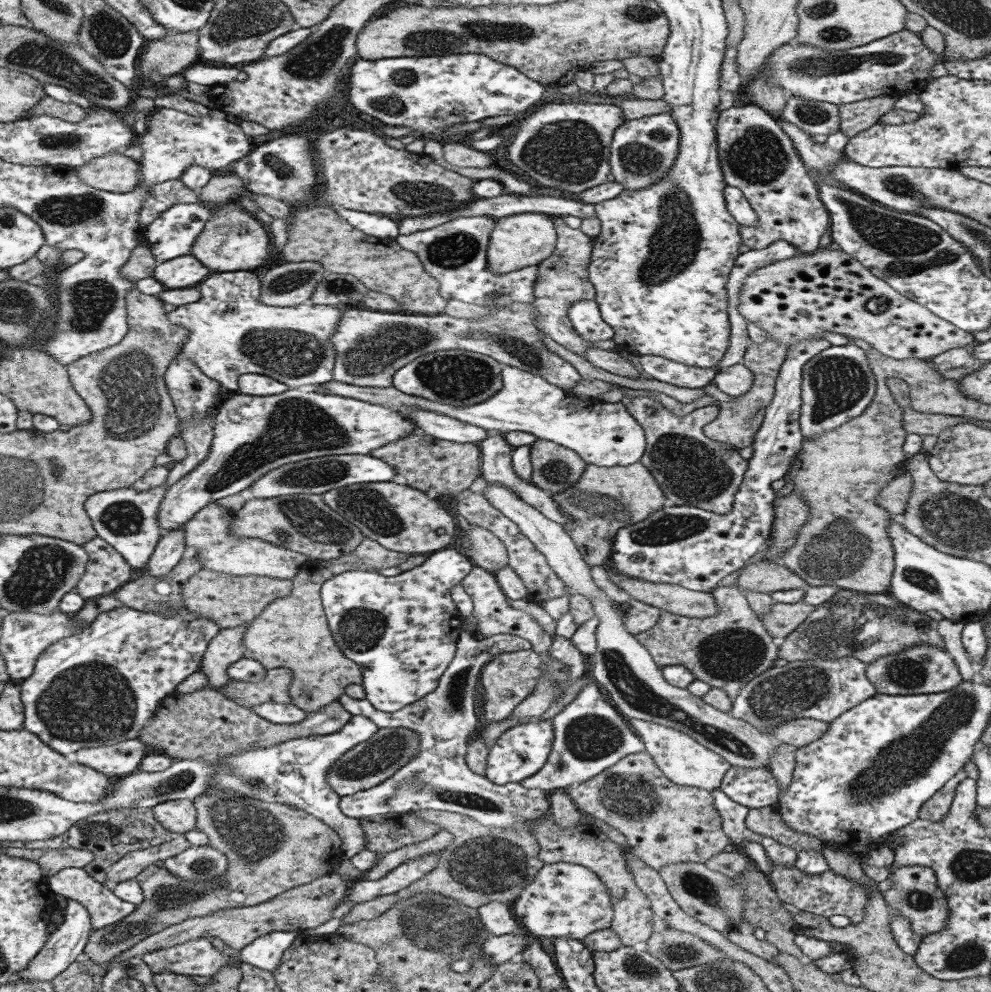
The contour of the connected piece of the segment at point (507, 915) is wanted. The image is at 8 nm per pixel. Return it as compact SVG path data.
M492 901L478 907L479 917L486 935L511 934L518 928L522 928L512 911L511 903Z

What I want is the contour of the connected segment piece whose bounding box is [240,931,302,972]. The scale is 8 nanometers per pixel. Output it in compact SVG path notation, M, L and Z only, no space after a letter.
M299 931L270 932L270 934L260 936L252 944L242 948L241 962L273 972L273 968L281 963L283 952L301 936L302 933Z

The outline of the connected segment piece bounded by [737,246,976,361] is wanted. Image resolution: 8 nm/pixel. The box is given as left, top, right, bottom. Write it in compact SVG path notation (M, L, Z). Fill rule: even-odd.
M830 247L818 248L814 252L796 254L795 256L777 260L774 264L757 268L748 275L742 285L740 294L740 314L747 323L760 325L768 334L768 339L776 340L787 348L795 347L804 340L824 339L825 332L840 334L849 340L862 339L880 354L895 360L921 359L932 360L936 356L954 348L968 347L975 344L972 333L965 332L954 324L940 319L924 305L910 300L894 290L885 279L874 276L859 260L842 249L833 250ZM870 298L886 298L888 306L884 312L872 314L866 310Z

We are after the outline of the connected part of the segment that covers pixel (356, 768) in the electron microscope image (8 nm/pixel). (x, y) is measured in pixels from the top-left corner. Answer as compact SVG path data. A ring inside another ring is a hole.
M403 726L379 728L368 740L345 752L327 772L329 785L340 797L378 786L402 768L419 750L419 736Z

